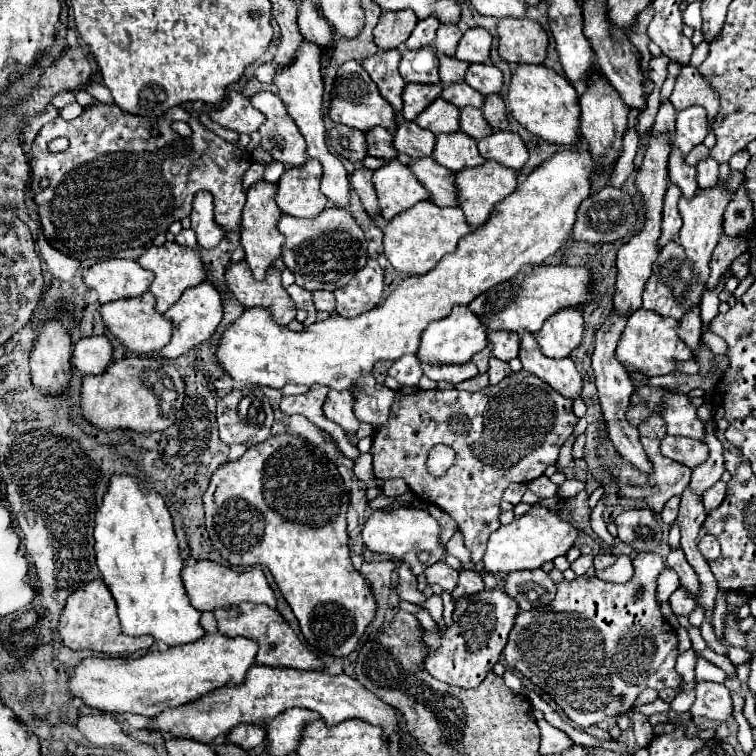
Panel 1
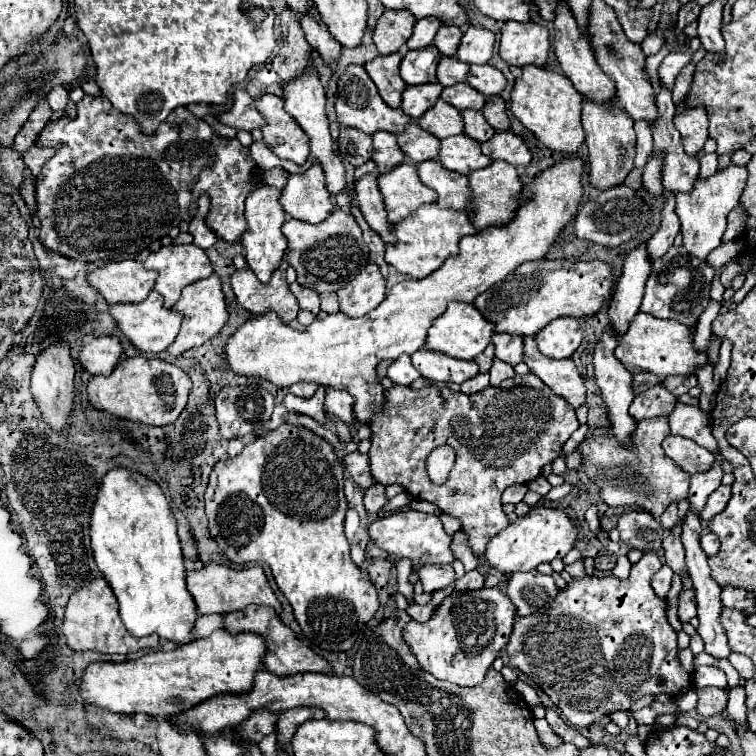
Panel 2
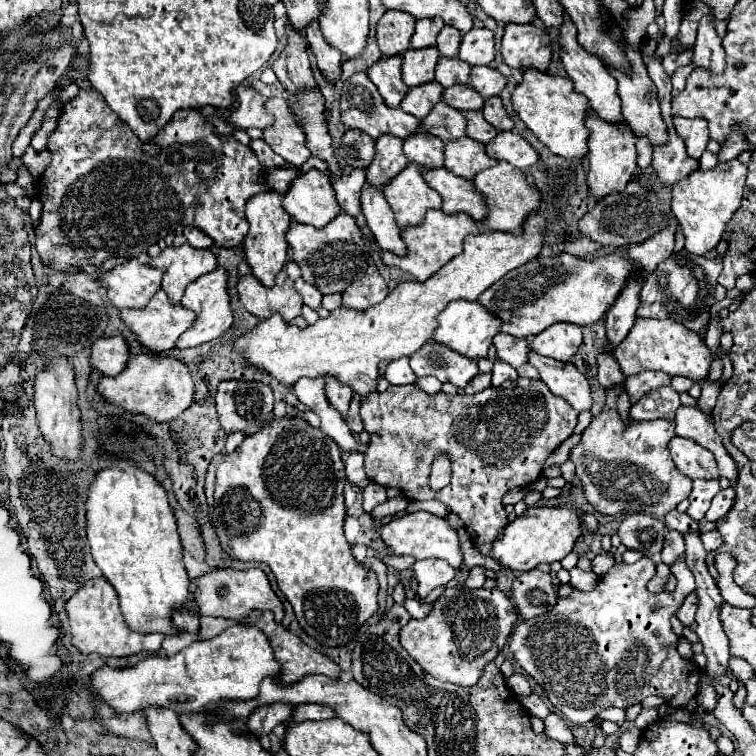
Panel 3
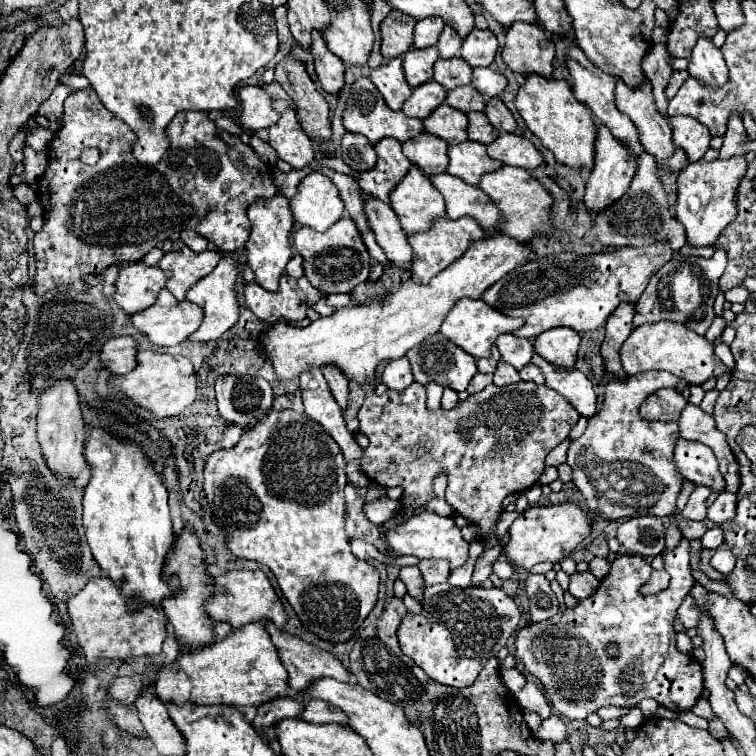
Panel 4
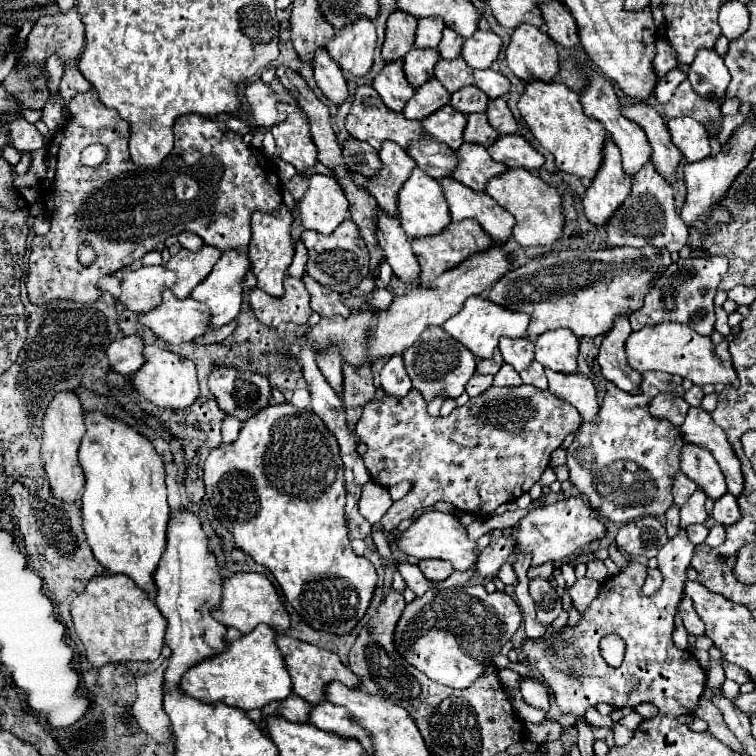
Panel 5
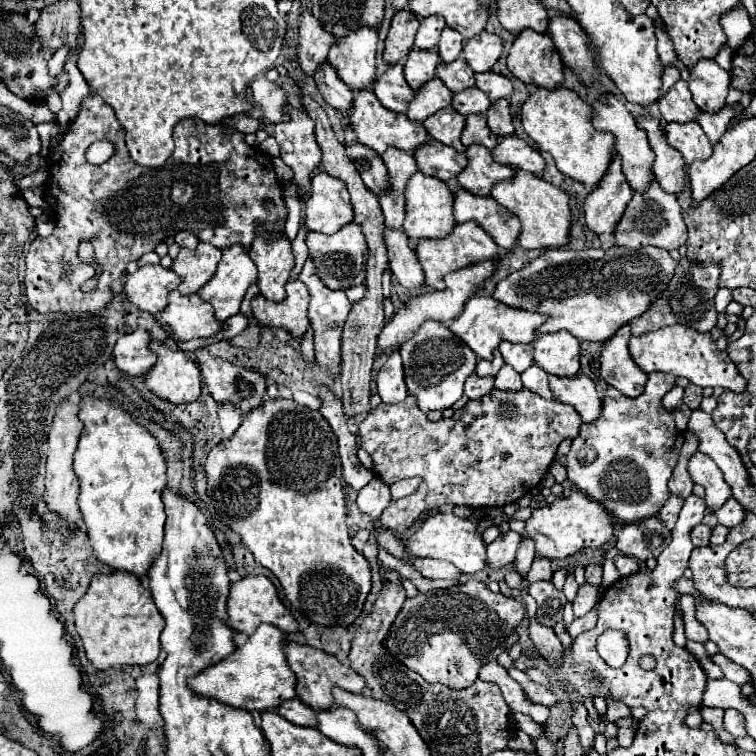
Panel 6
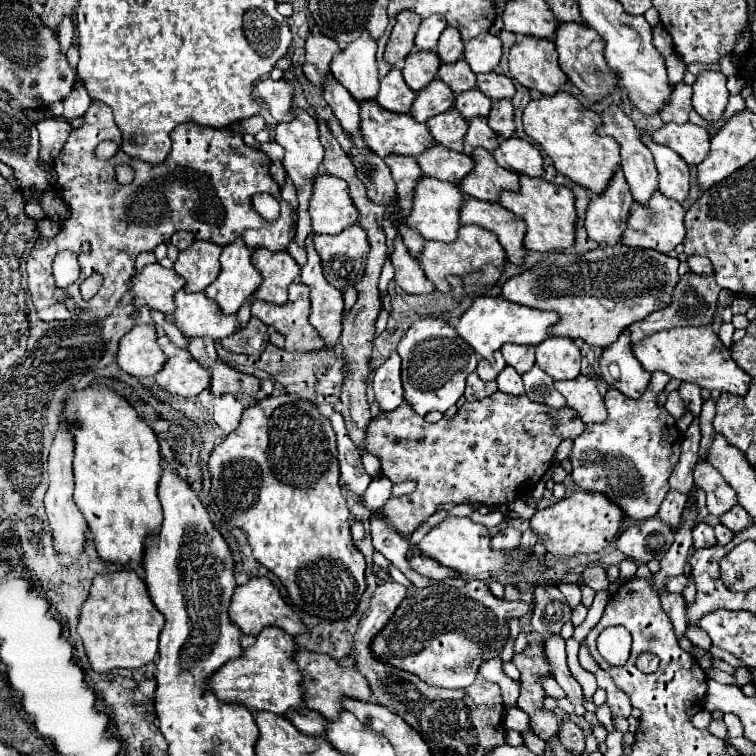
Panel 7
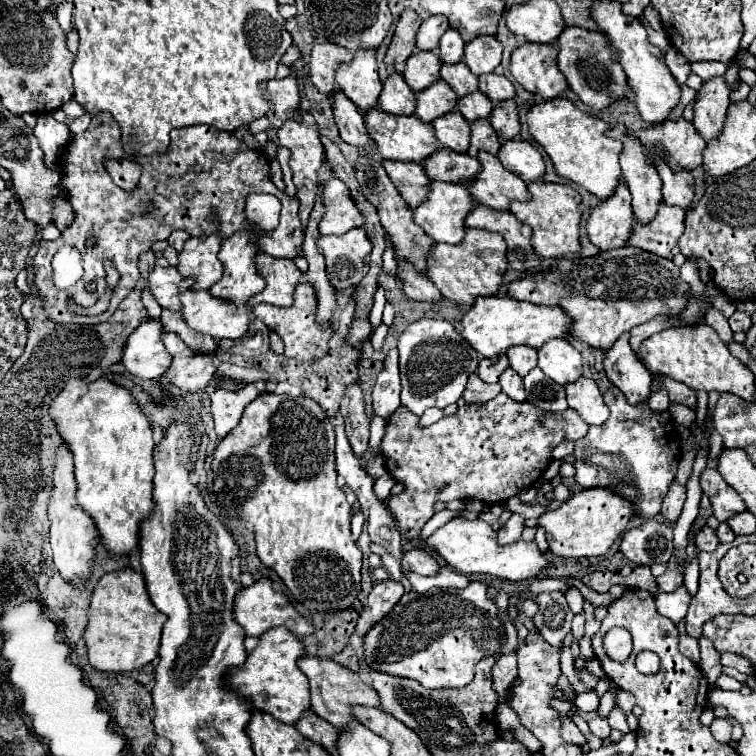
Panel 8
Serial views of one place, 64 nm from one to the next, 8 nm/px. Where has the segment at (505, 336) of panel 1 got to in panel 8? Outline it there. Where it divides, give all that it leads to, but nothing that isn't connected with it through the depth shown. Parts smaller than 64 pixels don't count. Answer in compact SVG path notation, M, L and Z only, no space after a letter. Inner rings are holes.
M510 346L506 356L510 360L510 368L514 368L518 376L526 376L536 366L536 350L530 346Z

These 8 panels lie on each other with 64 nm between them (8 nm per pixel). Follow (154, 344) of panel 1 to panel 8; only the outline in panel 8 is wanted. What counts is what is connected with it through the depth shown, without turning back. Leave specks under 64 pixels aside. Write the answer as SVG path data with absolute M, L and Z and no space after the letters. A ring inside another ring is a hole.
M186 290L180 294L182 320L196 332L208 334L216 340L240 338L248 332L252 308L230 306L210 296L208 290Z

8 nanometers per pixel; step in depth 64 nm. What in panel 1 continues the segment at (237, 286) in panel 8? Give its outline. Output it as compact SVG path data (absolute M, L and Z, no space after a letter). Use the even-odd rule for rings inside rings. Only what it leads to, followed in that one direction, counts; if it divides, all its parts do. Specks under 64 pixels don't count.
M202 282L202 284L186 290L186 292L180 296L180 300L178 300L176 304L172 304L172 306L164 312L164 316L166 316L166 320L170 320L170 322L174 324L174 334L172 334L170 342L168 342L164 348L160 348L156 354L158 354L160 358L174 360L174 358L186 354L192 346L196 346L196 344L200 344L200 342L206 342L206 340L214 334L216 326L218 326L220 320L222 320L220 294L218 294L218 290L216 290L210 282Z

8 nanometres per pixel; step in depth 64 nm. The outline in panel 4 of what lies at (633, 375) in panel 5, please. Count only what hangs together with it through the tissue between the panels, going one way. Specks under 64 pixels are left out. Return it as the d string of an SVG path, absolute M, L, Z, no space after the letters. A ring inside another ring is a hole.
M622 302L608 318L606 322L606 338L602 342L600 354L604 358L604 366L608 372L616 374L618 378L626 378L622 366L620 366L620 358L618 358L618 350L622 346L622 342L630 336L632 332L632 318L634 318L634 304L632 302Z

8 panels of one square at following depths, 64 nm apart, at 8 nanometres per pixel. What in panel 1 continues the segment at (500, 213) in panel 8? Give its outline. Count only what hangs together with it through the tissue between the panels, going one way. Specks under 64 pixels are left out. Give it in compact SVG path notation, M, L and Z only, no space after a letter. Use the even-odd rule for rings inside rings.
M432 158L410 160L408 168L420 180L420 184L430 192L430 200L438 206L456 206L454 172L436 164Z

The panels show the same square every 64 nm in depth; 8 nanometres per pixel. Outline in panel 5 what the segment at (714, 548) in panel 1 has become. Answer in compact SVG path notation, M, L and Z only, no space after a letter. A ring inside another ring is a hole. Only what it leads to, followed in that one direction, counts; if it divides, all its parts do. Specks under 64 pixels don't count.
M716 524L714 528L710 528L710 534L708 534L708 538L706 538L704 542L706 542L706 546L716 548L716 546L720 546L720 544L724 542L724 538L726 538L724 526L722 526L722 524Z

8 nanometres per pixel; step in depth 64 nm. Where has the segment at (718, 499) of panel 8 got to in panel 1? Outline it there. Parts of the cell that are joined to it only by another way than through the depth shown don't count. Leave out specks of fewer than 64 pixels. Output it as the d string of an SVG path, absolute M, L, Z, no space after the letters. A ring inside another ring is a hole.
M664 436L660 442L660 450L666 458L686 464L688 468L694 468L698 466L698 462L704 462L708 458L706 444L686 436Z

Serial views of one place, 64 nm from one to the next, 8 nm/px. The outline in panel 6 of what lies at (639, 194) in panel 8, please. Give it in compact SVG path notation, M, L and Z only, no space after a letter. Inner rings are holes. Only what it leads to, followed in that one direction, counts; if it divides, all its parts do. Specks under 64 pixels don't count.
M604 92L598 96L596 102L590 104L592 106L592 124L596 126L596 130L606 130L614 134L614 142L616 142L616 152L622 156L622 172L626 176L626 180L630 182L632 190L646 190L646 186L650 184L652 178L652 162L654 162L654 152L648 144L646 132L642 128L636 126L634 116L626 110L626 106L622 102L618 102L618 98L610 92Z

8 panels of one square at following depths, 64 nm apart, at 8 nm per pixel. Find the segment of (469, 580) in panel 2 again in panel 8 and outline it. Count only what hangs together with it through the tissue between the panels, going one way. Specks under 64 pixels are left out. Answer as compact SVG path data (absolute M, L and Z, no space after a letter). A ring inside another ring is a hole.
M512 514L510 520L498 530L498 544L506 546L506 544L512 544L512 542L518 542L522 530L524 530L524 516Z

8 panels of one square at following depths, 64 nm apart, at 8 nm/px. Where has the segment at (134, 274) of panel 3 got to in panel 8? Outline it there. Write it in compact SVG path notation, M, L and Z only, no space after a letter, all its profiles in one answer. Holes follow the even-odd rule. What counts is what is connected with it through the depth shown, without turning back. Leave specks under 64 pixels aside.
M154 266L150 272L148 272L148 290L152 292L154 300L166 308L166 310L172 310L172 312L178 312L180 310L180 302L178 302L178 294L182 290L188 290L192 286L192 280L190 278L184 278L178 274L176 268L168 266L168 268L160 268L160 266Z

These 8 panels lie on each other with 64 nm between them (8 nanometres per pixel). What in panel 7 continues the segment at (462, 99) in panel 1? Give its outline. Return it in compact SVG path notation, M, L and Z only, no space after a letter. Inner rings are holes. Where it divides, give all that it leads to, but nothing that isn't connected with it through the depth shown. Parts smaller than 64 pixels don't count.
M478 88L474 90L466 90L462 94L456 96L456 102L454 102L454 108L466 118L474 118L474 116L486 116L492 108L492 100L488 96L484 96Z

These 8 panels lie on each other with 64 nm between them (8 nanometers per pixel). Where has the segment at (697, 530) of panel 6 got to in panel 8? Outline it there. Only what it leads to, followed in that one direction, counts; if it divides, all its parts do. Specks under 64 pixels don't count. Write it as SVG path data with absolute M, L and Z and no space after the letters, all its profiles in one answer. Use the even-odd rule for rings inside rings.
M704 526L702 530L698 530L696 536L694 536L694 542L696 542L696 548L698 550L706 550L706 552L716 550L716 546L718 546L716 532L710 526Z

